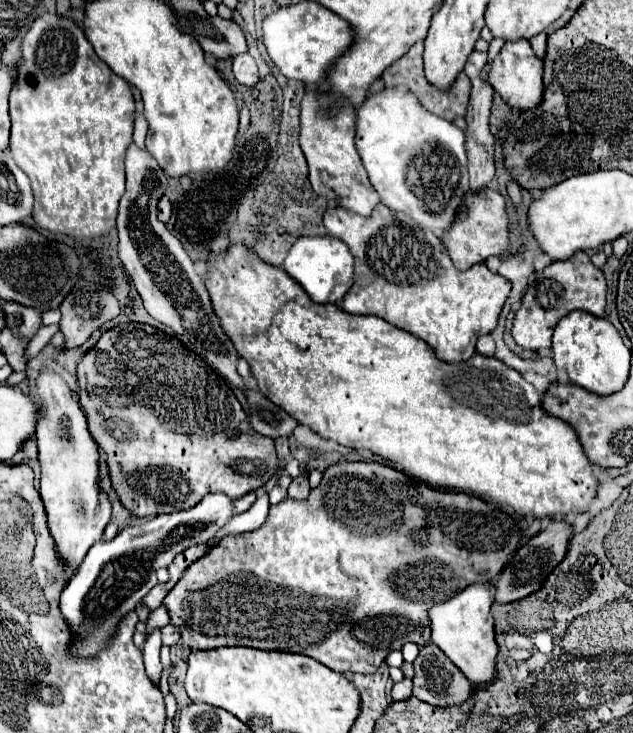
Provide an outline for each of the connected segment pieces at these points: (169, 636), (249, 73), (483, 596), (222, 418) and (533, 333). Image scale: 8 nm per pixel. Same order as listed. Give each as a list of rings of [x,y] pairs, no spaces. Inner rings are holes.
[[[172,624],[160,628],[160,632],[162,632],[162,644],[164,644],[164,646],[174,646],[174,644],[178,644],[180,634],[176,634],[176,628],[174,628]]]
[[[240,54],[234,58],[234,64],[232,64],[232,72],[234,72],[234,78],[242,84],[242,86],[256,86],[256,82],[260,80],[258,76],[258,66],[254,62],[254,58],[250,54]]]
[[[470,584],[444,604],[436,604],[428,610],[432,642],[468,676],[472,686],[482,686],[494,680],[494,662],[498,646],[494,640],[494,618],[490,614],[492,588],[488,584]]]
[[[126,322],[126,324],[118,324],[116,328],[104,330],[100,340],[94,344],[94,348],[90,348],[78,362],[76,368],[78,374],[78,394],[80,394],[80,406],[86,414],[88,420],[88,430],[94,438],[94,442],[98,444],[100,450],[106,452],[106,464],[110,468],[110,482],[114,492],[118,494],[122,506],[138,516],[138,518],[150,518],[150,516],[160,516],[160,514],[168,514],[168,512],[178,512],[178,510],[186,510],[192,508],[196,502],[200,502],[200,498],[204,498],[204,494],[208,492],[222,492],[228,494],[230,498],[240,498],[244,494],[248,494],[250,490],[256,490],[260,486],[264,486],[270,476],[276,470],[276,450],[274,450],[274,440],[256,434],[256,430],[252,428],[246,412],[242,410],[240,402],[236,400],[234,392],[230,390],[228,382],[216,374],[216,370],[212,366],[208,366],[204,362],[204,358],[200,358],[196,352],[192,352],[186,344],[182,344],[176,336],[170,336],[150,324],[140,324],[140,322]]]
[[[576,252],[572,258],[562,262],[552,262],[542,272],[536,272],[534,282],[528,286],[522,308],[514,316],[512,324],[512,338],[518,346],[526,350],[540,350],[550,348],[552,330],[560,318],[564,318],[572,310],[584,310],[598,318],[604,318],[606,306],[606,278],[600,268],[590,262],[586,252]]]

